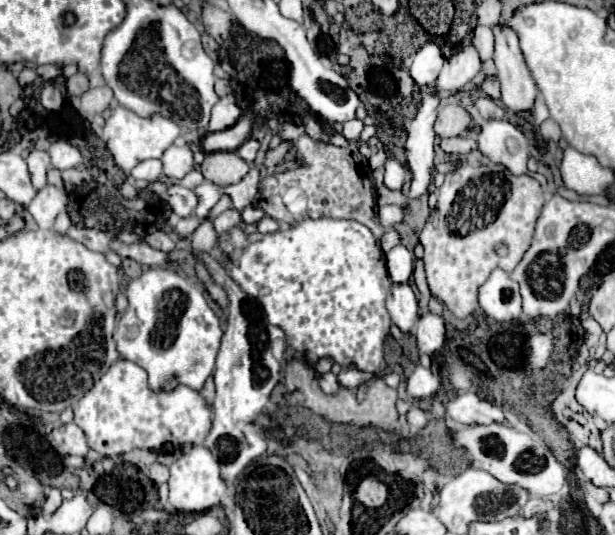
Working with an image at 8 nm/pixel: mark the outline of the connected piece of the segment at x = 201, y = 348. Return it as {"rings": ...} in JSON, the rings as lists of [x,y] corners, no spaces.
{"rings":[[[150,267],[140,277],[130,279],[126,297],[128,307],[120,315],[114,331],[120,359],[144,367],[152,391],[174,391],[174,387],[186,385],[200,393],[204,381],[214,371],[216,353],[224,335],[204,293],[176,269]]]}

